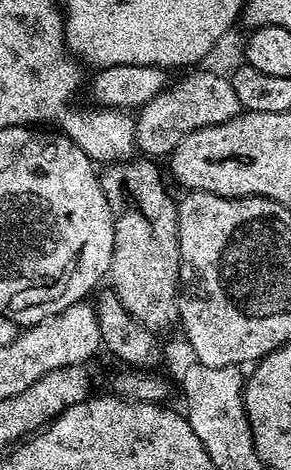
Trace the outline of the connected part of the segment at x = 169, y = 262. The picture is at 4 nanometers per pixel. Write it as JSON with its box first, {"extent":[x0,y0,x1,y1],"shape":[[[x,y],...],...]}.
{"extent":[98,157,179,333],"shape":[[[131,157],[121,165],[103,166],[98,180],[104,197],[108,197],[114,222],[109,286],[137,323],[155,333],[163,333],[179,322],[178,203],[166,192],[166,183],[154,163],[157,162],[146,157]]]}

